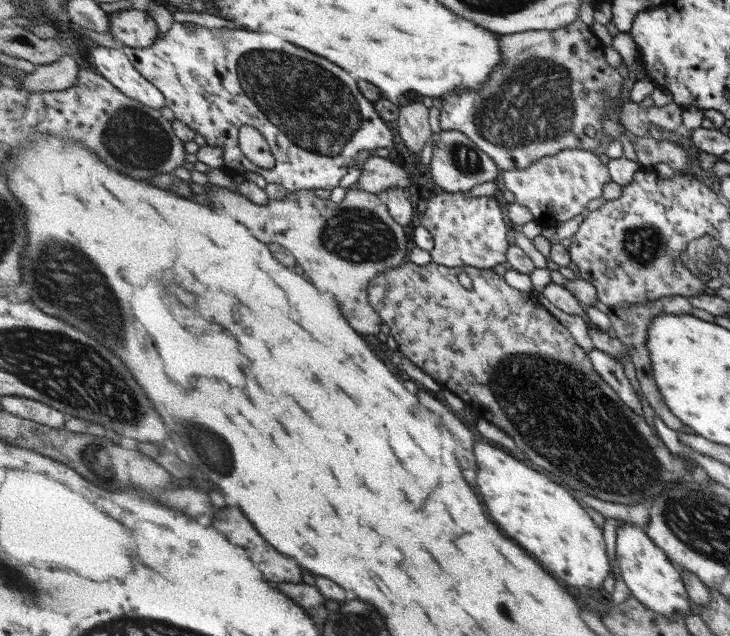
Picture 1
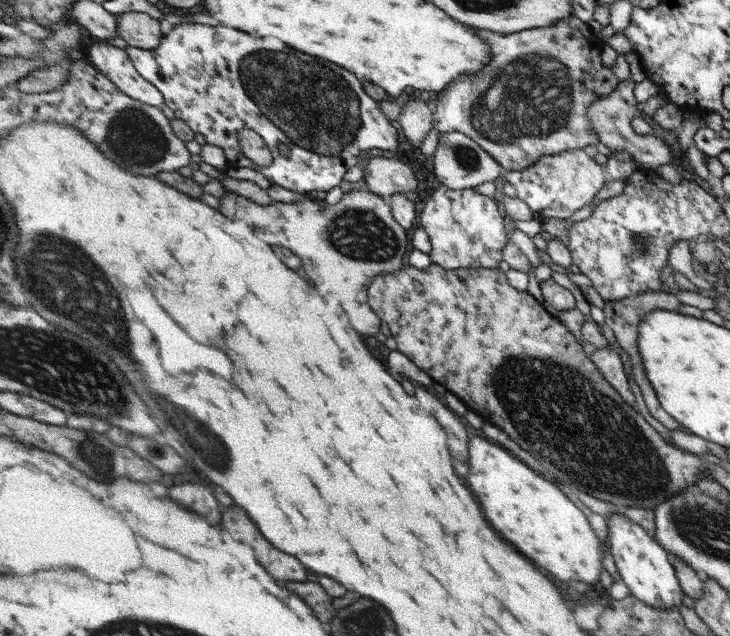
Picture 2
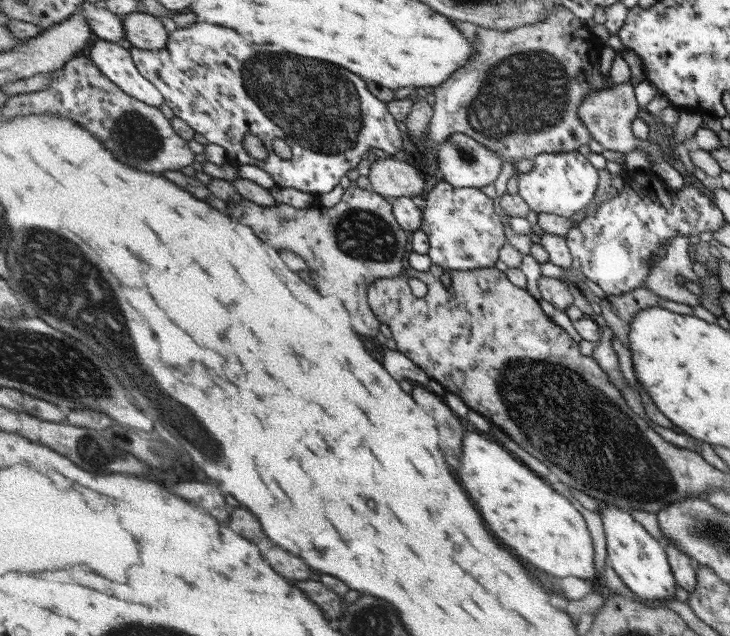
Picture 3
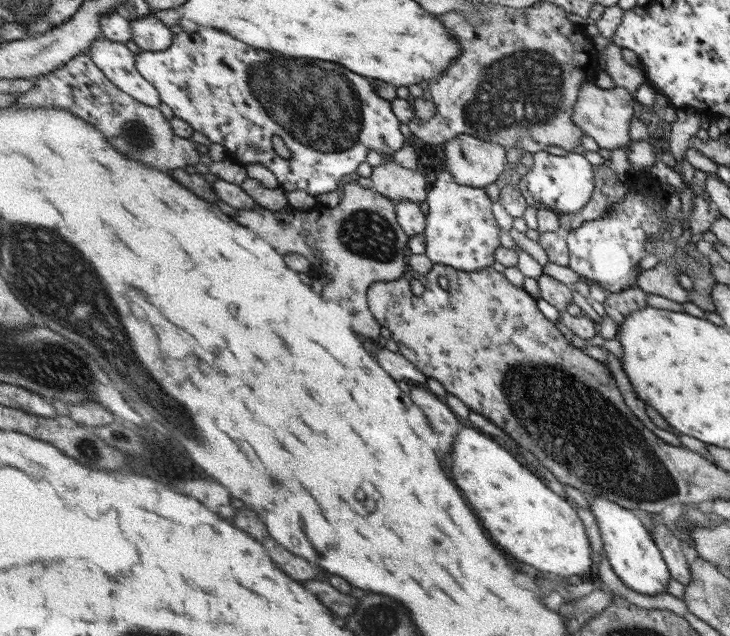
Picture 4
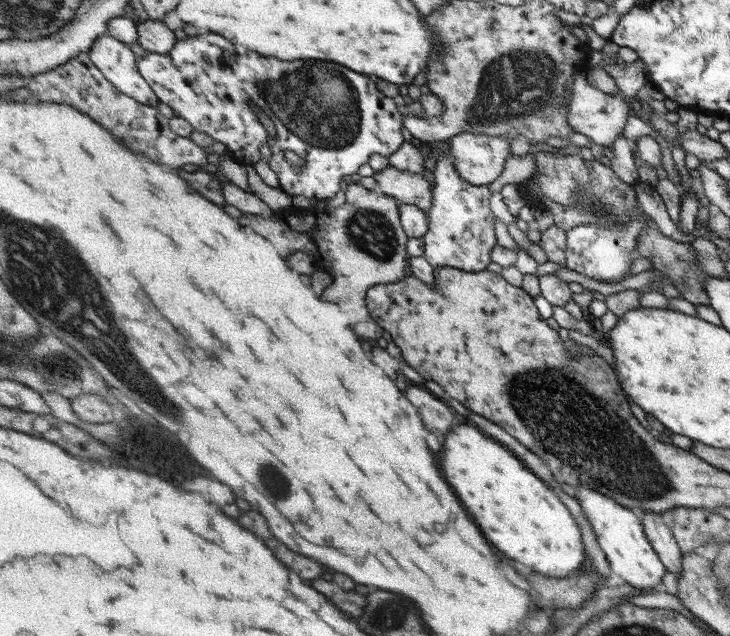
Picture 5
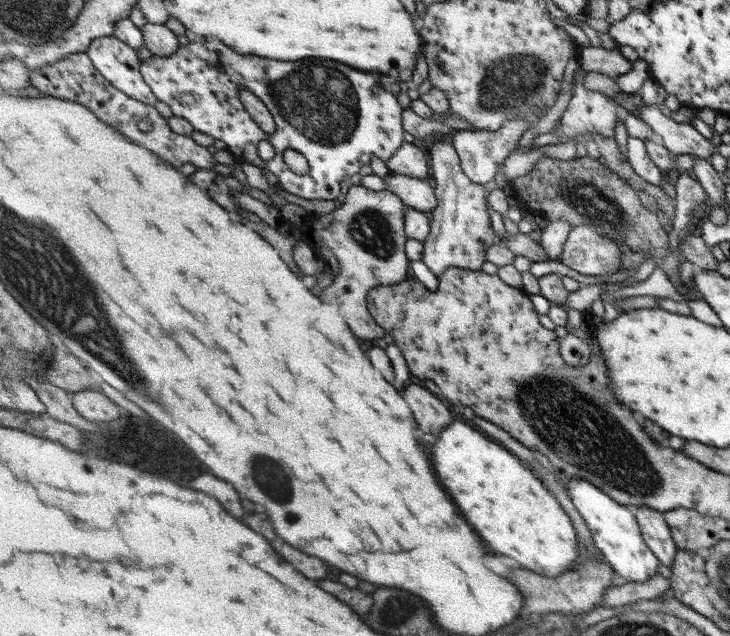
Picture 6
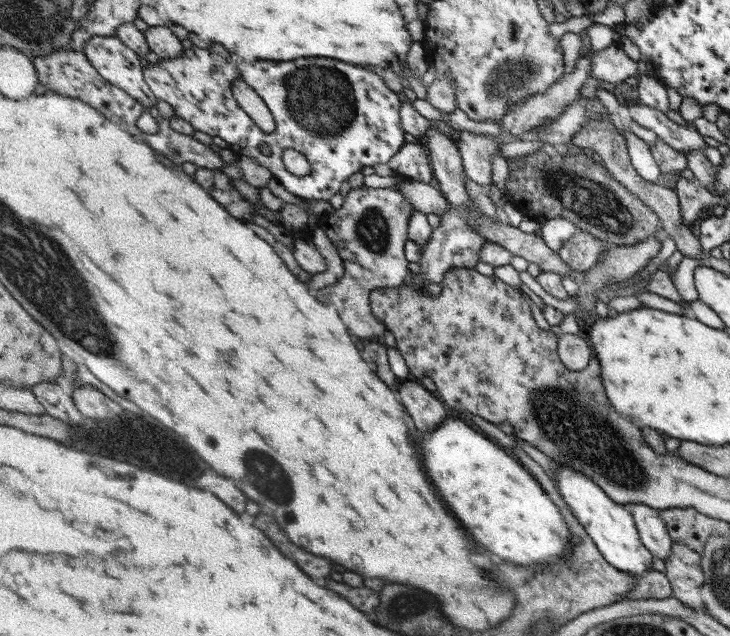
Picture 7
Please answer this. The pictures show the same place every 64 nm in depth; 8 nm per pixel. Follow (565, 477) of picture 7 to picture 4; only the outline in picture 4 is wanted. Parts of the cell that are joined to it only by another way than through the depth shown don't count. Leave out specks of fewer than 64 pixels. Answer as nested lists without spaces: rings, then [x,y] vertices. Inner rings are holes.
[[[587,496],[587,502],[589,502],[591,514],[595,516],[597,526],[599,526],[599,534],[601,534],[601,542],[603,542],[603,550],[605,550],[603,556],[611,564],[611,570],[621,580],[621,584],[641,596],[655,598],[661,594],[669,594],[667,590],[669,590],[671,572],[669,572],[665,558],[661,556],[657,544],[653,542],[653,536],[647,534],[647,530],[639,522],[639,518],[635,518],[635,514],[631,514],[631,510],[611,504],[609,500],[603,500],[603,498]]]

